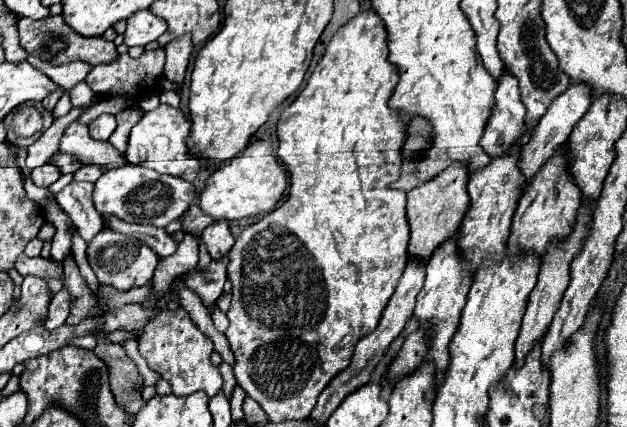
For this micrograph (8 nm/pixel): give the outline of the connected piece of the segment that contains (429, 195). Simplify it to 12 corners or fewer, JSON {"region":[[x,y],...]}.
{"region":[[453,162],[407,192],[409,256],[429,258],[471,204]]}

